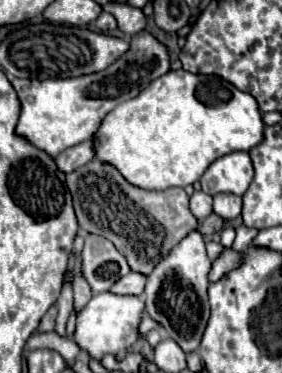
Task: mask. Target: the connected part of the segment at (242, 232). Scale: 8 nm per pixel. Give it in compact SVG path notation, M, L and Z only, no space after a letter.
M238 226L238 228L236 228L236 240L234 240L232 248L234 248L234 250L244 250L244 248L248 248L256 234L258 234L258 230L256 230L256 228Z

